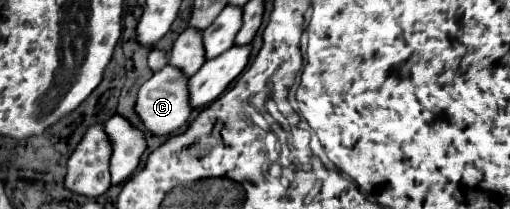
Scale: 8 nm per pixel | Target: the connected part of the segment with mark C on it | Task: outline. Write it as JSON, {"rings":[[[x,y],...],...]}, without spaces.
{"rings":[[[167,65],[161,71],[153,73],[153,77],[141,85],[135,111],[143,119],[145,129],[153,131],[155,135],[173,135],[187,123],[187,119],[191,115],[187,83],[189,83],[189,79],[185,77],[185,73],[181,73],[181,69]]]}

